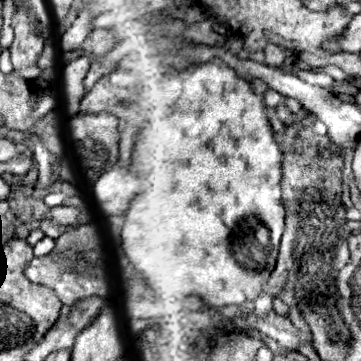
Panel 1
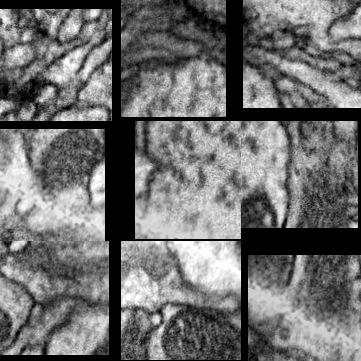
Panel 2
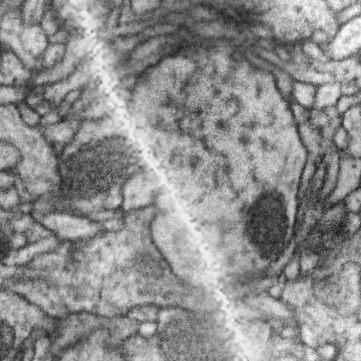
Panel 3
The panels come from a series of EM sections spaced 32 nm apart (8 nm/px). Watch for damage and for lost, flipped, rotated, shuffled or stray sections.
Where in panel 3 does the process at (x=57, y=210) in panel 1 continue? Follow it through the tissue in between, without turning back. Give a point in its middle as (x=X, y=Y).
(x=69, y=227)

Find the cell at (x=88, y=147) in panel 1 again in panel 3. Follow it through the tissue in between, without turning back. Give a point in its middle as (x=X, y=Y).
(x=102, y=158)

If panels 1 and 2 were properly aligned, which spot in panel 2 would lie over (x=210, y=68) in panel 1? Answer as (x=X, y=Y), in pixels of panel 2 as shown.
(x=198, y=63)

